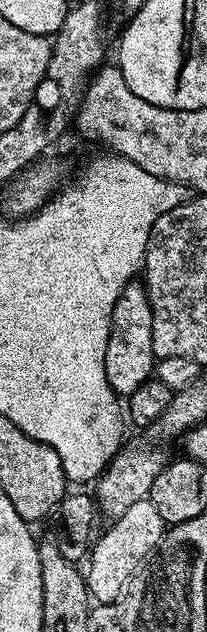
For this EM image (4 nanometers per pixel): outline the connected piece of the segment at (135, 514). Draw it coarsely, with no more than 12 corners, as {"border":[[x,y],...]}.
{"border":[[149,498],[97,535],[85,567],[95,603],[122,597],[168,527]]}

